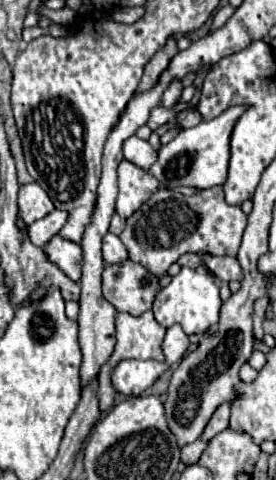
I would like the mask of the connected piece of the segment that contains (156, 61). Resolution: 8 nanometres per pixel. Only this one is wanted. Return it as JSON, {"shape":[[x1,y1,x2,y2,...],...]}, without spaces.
{"shape":[[170,37,168,43,166,43,166,45,164,45,164,47,150,59,150,63,144,67,144,75,142,75,142,81,140,81,136,93,150,91,150,89,158,83,160,75,166,71,168,63,172,61,172,57,174,57,176,53,178,53,178,49,176,49,176,39]]}

